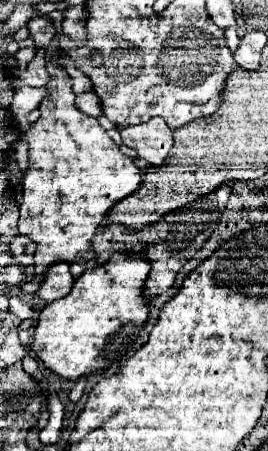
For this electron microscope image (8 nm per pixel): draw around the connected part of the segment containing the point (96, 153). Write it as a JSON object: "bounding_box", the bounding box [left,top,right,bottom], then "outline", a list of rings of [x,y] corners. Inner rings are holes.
{"bounding_box":[18,49,142,293],"outline":[[[58,49],[58,57],[53,61],[47,64],[47,70],[50,75],[50,81],[46,85],[48,88],[48,93],[42,100],[40,106],[40,119],[36,121],[36,123],[32,123],[32,127],[28,129],[28,131],[24,131],[22,133],[22,141],[26,141],[28,143],[28,159],[30,159],[30,165],[28,165],[28,169],[26,169],[26,173],[24,173],[24,179],[22,179],[22,187],[24,187],[24,195],[22,195],[22,205],[20,205],[20,221],[18,221],[18,231],[22,233],[22,235],[28,235],[34,243],[36,243],[36,253],[34,253],[34,261],[36,261],[36,279],[34,281],[30,281],[30,283],[24,283],[22,285],[22,289],[26,291],[26,293],[34,293],[36,291],[36,285],[40,283],[40,277],[42,277],[42,273],[44,273],[44,269],[48,267],[48,265],[52,265],[52,261],[66,261],[66,263],[72,263],[72,261],[78,261],[78,259],[92,259],[94,257],[94,253],[92,253],[92,247],[90,247],[90,241],[92,241],[92,235],[96,233],[96,229],[98,229],[98,225],[102,223],[102,219],[104,219],[104,215],[106,215],[106,211],[108,209],[112,209],[120,199],[124,199],[124,197],[128,197],[130,193],[134,193],[136,189],[138,189],[138,185],[140,185],[140,181],[142,181],[142,169],[128,157],[128,155],[122,155],[120,153],[120,149],[118,149],[118,145],[108,137],[108,133],[100,127],[100,123],[98,123],[98,119],[96,117],[88,117],[88,115],[84,115],[82,111],[78,111],[75,105],[76,95],[72,91],[72,80],[65,71],[63,65],[59,62],[59,52]]]}

